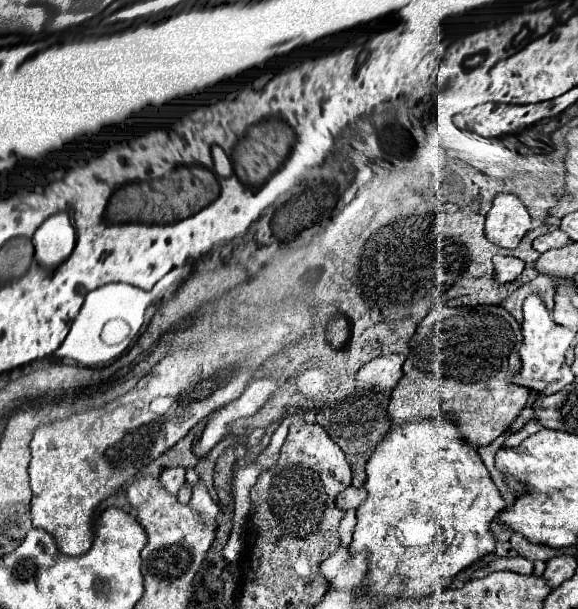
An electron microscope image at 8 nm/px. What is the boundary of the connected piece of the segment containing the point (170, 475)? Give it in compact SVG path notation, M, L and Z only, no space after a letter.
M175 466L175 468L167 468L163 474L161 474L161 482L163 486L171 492L171 494L177 494L181 484L185 482L185 468L181 466Z

